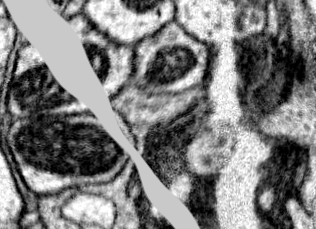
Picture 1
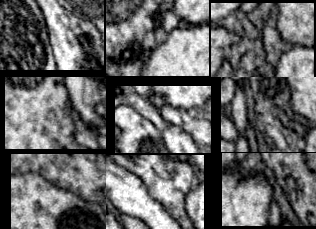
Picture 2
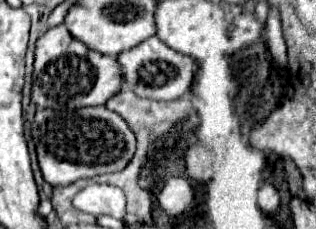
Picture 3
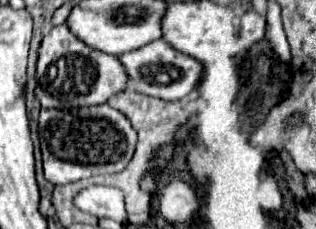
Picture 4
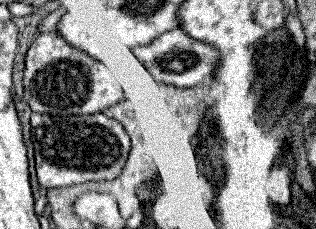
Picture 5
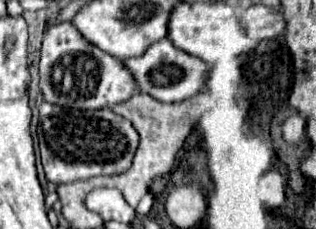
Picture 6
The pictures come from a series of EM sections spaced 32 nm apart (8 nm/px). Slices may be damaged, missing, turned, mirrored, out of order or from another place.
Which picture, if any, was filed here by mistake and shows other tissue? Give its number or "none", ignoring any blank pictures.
2

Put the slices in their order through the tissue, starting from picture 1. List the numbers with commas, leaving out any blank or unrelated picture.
1, 3, 4, 5, 6

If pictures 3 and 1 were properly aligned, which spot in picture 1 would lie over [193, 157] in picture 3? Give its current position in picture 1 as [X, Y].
[198, 149]

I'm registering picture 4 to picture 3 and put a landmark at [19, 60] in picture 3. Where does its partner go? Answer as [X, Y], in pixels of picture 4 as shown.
[20, 61]

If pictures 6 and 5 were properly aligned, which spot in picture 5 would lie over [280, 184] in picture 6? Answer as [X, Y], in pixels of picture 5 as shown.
[288, 177]

